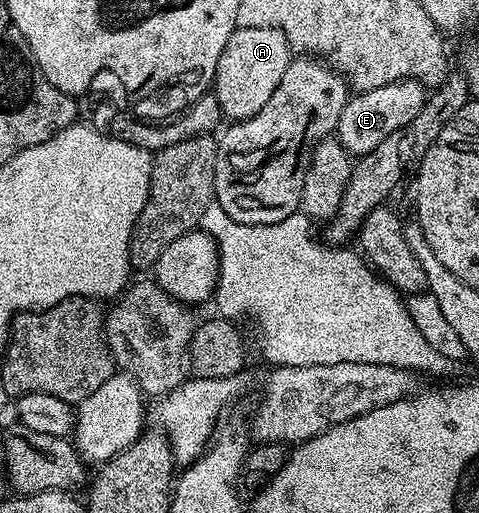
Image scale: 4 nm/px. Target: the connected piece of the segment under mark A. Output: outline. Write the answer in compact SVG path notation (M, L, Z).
M238 28L231 34L223 54L219 54L219 66L213 75L212 95L216 96L226 121L236 122L251 118L263 110L263 105L275 94L275 86L283 78L291 59L287 38L274 28Z

